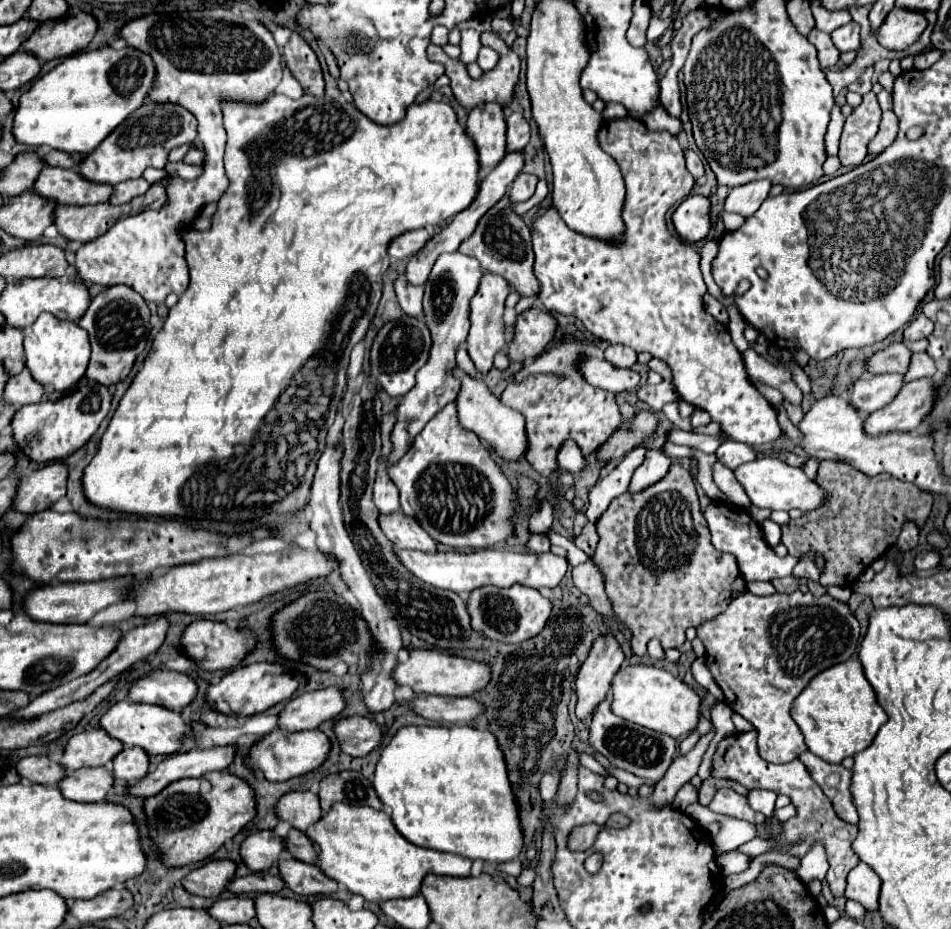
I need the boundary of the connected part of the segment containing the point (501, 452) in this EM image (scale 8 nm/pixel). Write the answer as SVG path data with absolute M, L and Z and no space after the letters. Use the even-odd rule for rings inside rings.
M455 369L455 375L461 379L461 391L457 395L457 413L459 413L461 425L465 429L477 433L477 437L483 439L485 443L489 443L489 447L501 459L505 459L505 461L525 459L529 443L527 443L527 435L525 435L525 419L523 419L523 415L509 409L509 407L505 407L499 399L495 399L481 379L479 381L471 379L461 369Z

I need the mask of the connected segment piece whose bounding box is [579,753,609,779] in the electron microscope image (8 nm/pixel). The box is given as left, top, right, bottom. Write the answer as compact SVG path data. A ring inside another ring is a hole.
M581 753L581 757L579 757L579 759L581 759L581 765L583 765L583 767L587 767L587 769L591 769L593 773L599 773L599 775L601 775L601 777L605 777L605 779L609 777L607 769L605 769L605 767L595 759L595 757L589 757L587 753Z

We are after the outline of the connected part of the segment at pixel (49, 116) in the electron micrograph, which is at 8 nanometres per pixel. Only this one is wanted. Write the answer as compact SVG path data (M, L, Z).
M99 47L67 57L47 75L33 81L15 111L13 135L19 143L49 145L67 153L91 153L101 141L139 109L155 83L155 63L135 47Z

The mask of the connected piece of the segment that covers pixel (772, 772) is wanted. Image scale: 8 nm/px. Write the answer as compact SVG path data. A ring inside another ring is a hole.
M753 729L753 731L747 731L747 733L735 733L731 737L725 737L717 745L717 751L713 755L711 775L719 777L719 779L737 781L747 789L757 787L757 789L775 791L777 795L787 795L791 799L791 805L797 809L797 815L781 825L781 833L769 833L765 823L755 825L759 837L767 839L767 841L775 841L777 851L789 853L797 859L805 857L805 851L809 851L809 847L813 847L813 843L823 843L827 859L829 859L829 871L827 871L825 879L829 883L829 889L831 889L833 897L843 897L845 883L847 883L847 873L859 863L859 855L851 847L859 829L857 829L857 825L845 823L835 815L835 811L831 807L831 801L819 789L819 785L811 779L807 767L799 759L793 759L791 763L785 763L785 765L775 765L775 763L763 761L757 753L757 731Z

